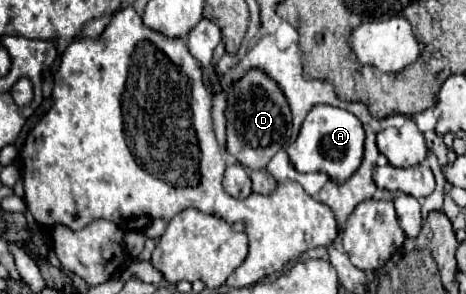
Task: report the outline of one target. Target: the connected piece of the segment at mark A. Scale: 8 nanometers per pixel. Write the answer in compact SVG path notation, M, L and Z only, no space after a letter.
M315 105L303 121L297 141L287 149L287 155L299 173L319 171L319 173L325 173L331 181L343 183L361 165L363 141L365 141L363 125L353 113L331 105Z

